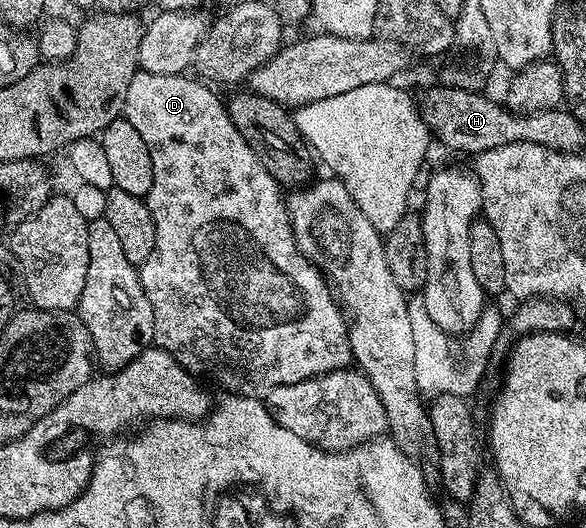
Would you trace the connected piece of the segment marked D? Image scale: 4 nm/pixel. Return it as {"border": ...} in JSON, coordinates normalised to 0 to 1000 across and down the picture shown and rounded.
{"border":[[[229,138],[208,205],[208,220],[218,233],[225,233],[225,241],[232,241],[232,250],[244,259],[246,273],[253,278],[253,294],[259,294],[259,362],[253,362],[246,379],[253,400],[259,400],[259,422],[266,422],[266,468],[259,468],[259,483],[253,483],[249,496],[239,504],[239,523],[246,551],[253,559],[253,574],[259,574],[263,653],[287,665],[287,672],[294,672],[294,680],[300,680],[307,695],[314,695],[333,714],[367,714],[386,735],[387,746],[408,752],[451,756],[471,733],[512,725],[527,714],[551,714],[575,699],[599,697],[604,667],[597,655],[594,610],[549,511],[509,472],[483,352],[456,324],[451,309],[444,309],[437,286],[423,278],[416,256],[410,256],[403,233],[396,233],[389,218],[386,191],[372,186],[358,170],[363,167],[357,159],[326,146],[307,138]]]}

